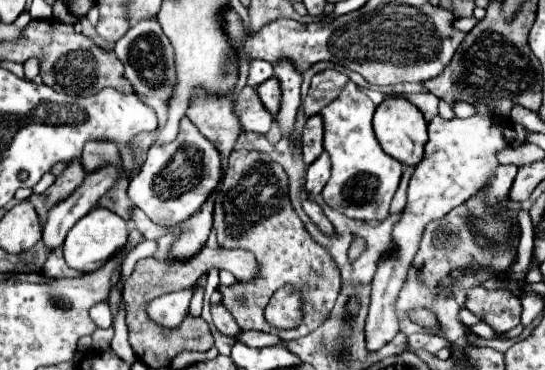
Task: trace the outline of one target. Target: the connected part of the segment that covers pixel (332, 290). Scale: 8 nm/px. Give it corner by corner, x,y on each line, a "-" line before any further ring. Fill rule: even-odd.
245,149
231,153
227,175
215,197
213,227
217,231
219,247
251,251
259,261
257,279
249,283
237,281
231,287
219,287
223,293
223,305
233,313
241,329
277,333
283,341
291,341
315,331
327,321
341,289
339,269
331,255
305,231
287,197
287,175
283,167
275,163
267,153
-
285,283
301,287
303,291
303,319
295,329
277,329
269,325
263,315
273,291

